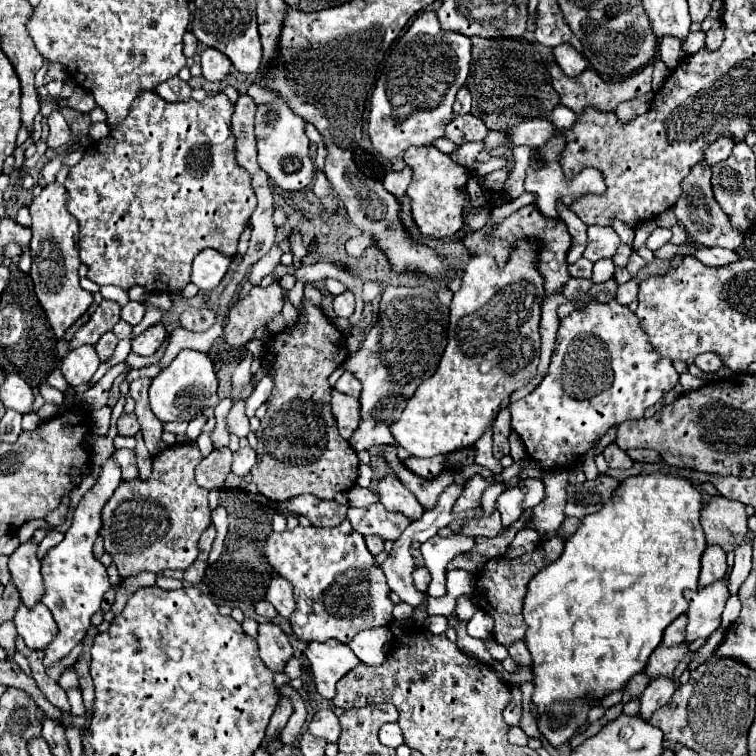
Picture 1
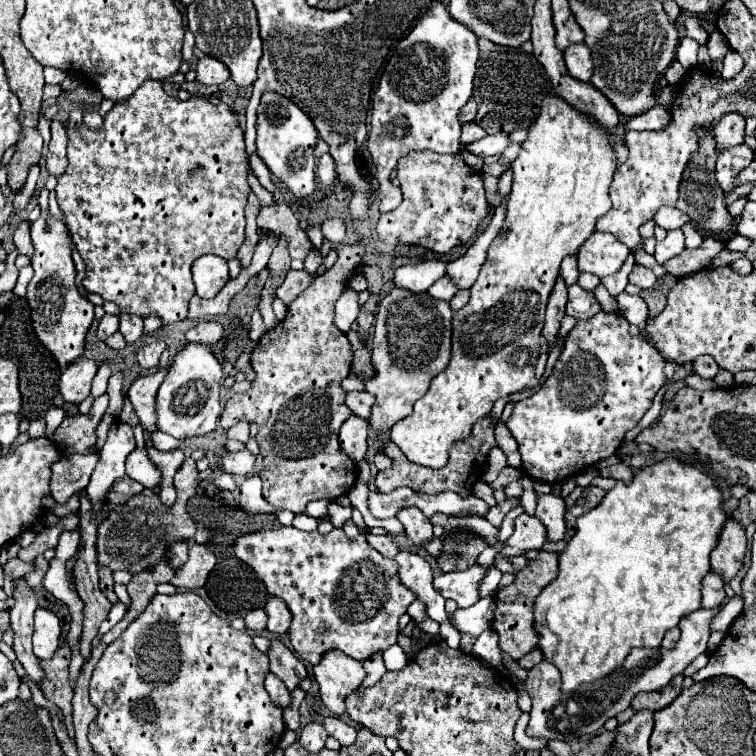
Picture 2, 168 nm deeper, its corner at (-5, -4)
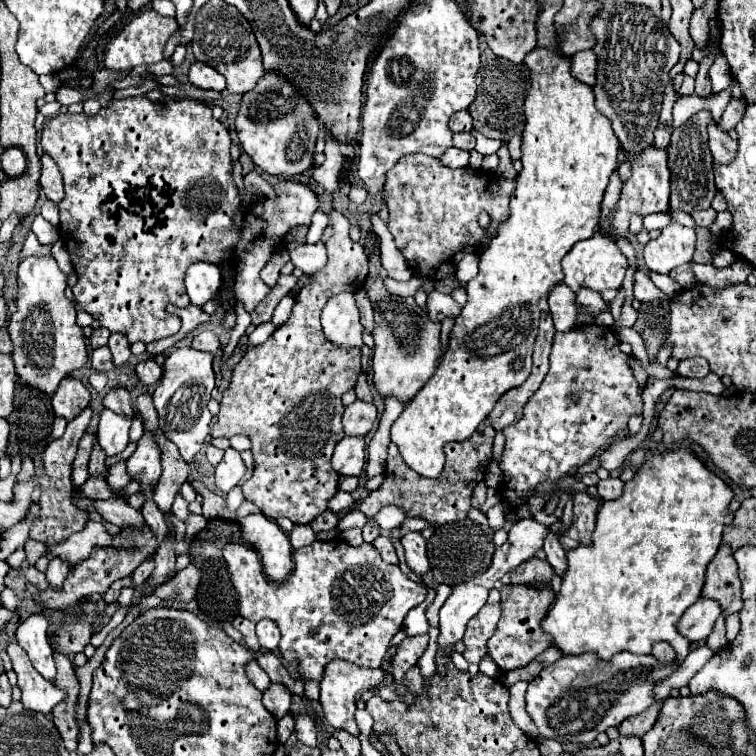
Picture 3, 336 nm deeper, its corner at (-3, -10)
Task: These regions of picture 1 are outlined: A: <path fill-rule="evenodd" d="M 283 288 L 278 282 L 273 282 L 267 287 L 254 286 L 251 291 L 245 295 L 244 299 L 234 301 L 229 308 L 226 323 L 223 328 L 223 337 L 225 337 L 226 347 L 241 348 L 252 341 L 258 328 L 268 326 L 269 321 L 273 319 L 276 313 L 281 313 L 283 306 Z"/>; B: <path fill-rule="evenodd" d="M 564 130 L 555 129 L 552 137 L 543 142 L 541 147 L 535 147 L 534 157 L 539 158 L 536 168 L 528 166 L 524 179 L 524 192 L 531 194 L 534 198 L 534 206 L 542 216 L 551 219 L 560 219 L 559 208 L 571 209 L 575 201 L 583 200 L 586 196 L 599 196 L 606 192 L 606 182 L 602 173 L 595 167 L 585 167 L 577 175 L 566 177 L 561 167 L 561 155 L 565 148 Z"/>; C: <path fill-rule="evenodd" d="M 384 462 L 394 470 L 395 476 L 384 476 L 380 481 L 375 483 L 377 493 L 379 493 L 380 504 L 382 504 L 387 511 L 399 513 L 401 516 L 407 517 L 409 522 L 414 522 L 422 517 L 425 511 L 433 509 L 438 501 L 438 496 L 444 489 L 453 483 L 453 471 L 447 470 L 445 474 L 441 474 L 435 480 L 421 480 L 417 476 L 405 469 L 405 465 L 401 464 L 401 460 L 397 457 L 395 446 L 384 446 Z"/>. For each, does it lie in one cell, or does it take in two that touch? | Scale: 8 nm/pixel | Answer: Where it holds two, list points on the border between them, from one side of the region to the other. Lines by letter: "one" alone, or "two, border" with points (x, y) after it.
A: one
B: one
C: two, border (397, 476), (411, 493), (425, 510)

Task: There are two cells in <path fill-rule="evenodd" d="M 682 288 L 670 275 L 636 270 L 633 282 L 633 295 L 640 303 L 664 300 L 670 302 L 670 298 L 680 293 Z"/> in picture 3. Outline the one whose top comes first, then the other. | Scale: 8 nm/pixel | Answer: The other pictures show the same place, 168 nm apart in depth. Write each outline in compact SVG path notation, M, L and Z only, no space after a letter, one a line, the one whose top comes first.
M636 270L633 282L633 295L640 303L664 300L670 302L670 296L660 291L644 271Z
M649 272L648 277L650 277L651 281L653 281L660 291L663 291L663 293L670 297L676 295L676 293L680 293L682 290L680 285L670 275Z

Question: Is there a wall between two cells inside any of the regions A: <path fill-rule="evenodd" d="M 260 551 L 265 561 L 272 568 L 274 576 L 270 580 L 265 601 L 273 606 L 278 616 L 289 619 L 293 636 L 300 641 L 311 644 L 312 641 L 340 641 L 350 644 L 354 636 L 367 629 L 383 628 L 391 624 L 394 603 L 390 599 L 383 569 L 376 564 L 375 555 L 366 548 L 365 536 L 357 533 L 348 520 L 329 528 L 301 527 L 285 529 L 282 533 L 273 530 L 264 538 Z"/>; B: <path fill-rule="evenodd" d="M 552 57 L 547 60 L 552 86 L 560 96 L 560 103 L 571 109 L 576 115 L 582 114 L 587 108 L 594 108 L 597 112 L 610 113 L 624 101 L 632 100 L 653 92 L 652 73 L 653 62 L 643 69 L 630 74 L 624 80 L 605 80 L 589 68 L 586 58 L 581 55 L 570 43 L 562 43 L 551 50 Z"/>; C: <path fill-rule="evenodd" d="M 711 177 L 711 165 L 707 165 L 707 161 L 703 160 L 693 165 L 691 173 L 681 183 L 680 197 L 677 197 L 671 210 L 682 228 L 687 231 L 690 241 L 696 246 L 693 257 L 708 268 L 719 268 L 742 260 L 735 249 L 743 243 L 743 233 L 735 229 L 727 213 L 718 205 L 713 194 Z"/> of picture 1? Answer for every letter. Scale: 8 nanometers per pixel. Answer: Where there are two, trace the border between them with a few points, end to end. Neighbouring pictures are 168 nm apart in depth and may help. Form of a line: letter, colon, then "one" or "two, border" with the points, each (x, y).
A: two, border (274, 575), (283, 577), (291, 585), (295, 607), (289, 618)
B: two, border (551, 57), (567, 76), (575, 76), (586, 67), (588, 68)
C: two, border (696, 247), (698, 245), (717, 245), (734, 250)

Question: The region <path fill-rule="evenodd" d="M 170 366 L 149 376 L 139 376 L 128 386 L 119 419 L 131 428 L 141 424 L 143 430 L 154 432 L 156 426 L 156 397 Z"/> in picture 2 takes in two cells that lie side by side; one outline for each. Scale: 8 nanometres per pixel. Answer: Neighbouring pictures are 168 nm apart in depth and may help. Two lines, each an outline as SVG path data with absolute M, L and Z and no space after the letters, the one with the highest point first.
M170 366L149 376L139 376L128 386L127 398L135 410L143 430L154 432L156 426L156 397Z
M127 396L124 398L124 407L123 410L121 410L119 419L126 425L130 425L131 428L140 425L137 414L135 413L132 404L130 404L130 400L128 400Z

